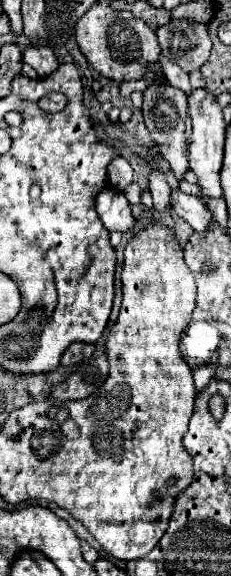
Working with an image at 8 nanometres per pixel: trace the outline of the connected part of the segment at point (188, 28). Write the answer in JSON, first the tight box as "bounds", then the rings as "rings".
{"bounds":[156,19,212,73],"rings":[[[172,19],[168,25],[162,25],[156,35],[162,47],[162,55],[182,67],[186,73],[200,69],[210,57],[212,41],[206,23]]]}

